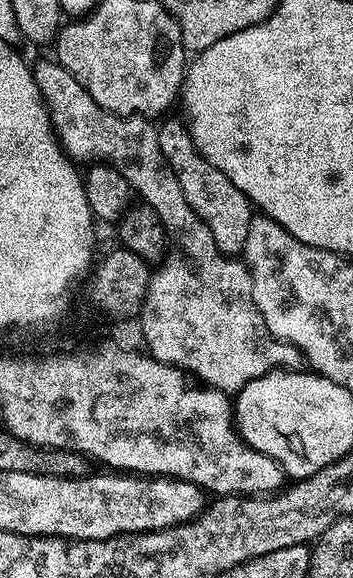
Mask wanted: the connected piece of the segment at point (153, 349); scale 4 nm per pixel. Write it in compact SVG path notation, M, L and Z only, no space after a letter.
M48 58L48 60L41 61L39 65L36 63L33 68L33 75L37 82L39 95L43 97L43 102L47 106L47 114L51 117L51 127L55 129L55 135L59 143L62 144L64 152L75 162L87 160L86 162L94 162L96 164L108 163L112 168L117 169L131 184L134 195L136 197L139 195L143 199L140 201L146 207L155 211L157 218L161 218L161 222L168 230L169 240L173 245L171 255L167 260L169 264L165 268L163 268L164 266L159 266L152 271L151 281L147 287L147 297L137 317L137 325L139 324L140 330L143 331L143 340L147 343L145 348L150 356L154 360L160 360L166 364L173 365L175 368L183 369L184 372L190 374L196 381L202 382L208 388L215 388L218 392L228 394L237 394L249 382L253 382L259 376L264 376L267 372L302 369L305 361L303 355L297 350L297 346L286 344L286 342L279 340L273 334L269 334L269 330L265 326L265 318L261 318L261 310L257 310L257 302L253 302L253 282L251 281L251 271L248 270L246 263L242 259L232 258L221 250L217 250L217 242L213 242L213 234L209 234L209 226L205 226L205 222L193 210L193 206L189 206L189 202L181 190L181 182L177 182L177 178L173 174L165 154L161 154L158 127L150 119L141 116L114 116L111 112L106 112L101 106L97 106L97 102L93 102L93 98L85 90L85 86L81 86L81 82L77 82L77 78L73 78L73 74L69 74L69 70L62 68L54 59Z

